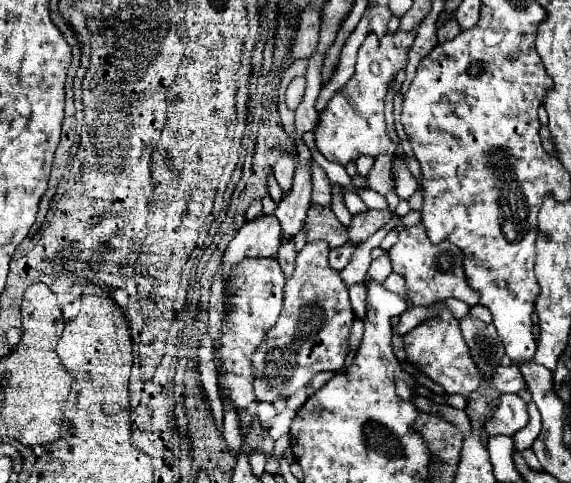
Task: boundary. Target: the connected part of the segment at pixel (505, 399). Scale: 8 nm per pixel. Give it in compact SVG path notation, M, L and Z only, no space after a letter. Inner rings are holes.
M503 395L501 403L495 411L495 417L487 423L489 437L495 435L515 435L519 429L523 429L529 421L527 405L519 395Z

